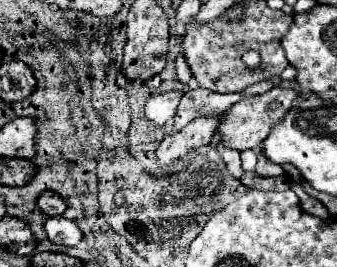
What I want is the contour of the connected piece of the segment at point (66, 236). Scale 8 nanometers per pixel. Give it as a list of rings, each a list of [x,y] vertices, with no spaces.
[[[64,217],[46,219],[44,231],[46,231],[46,237],[52,243],[58,243],[58,245],[74,247],[82,241],[82,231],[76,227],[76,221],[70,221],[70,219],[64,219]]]

